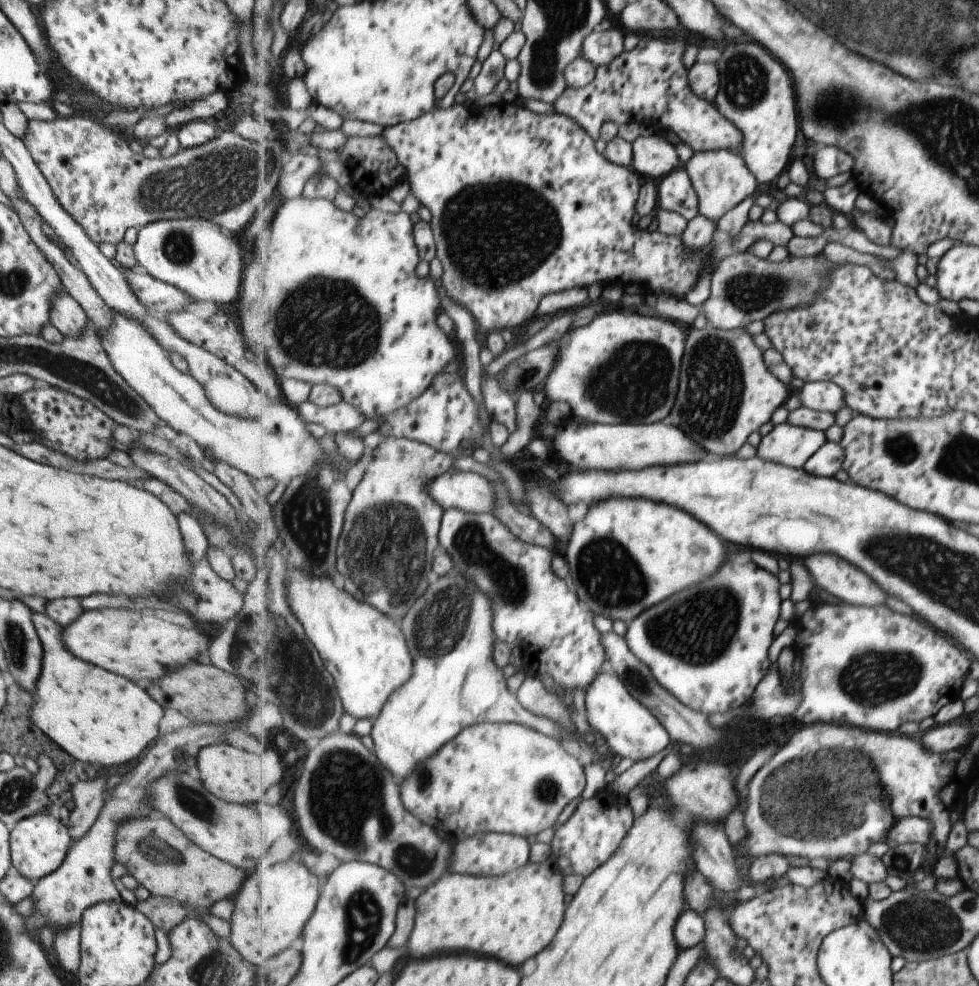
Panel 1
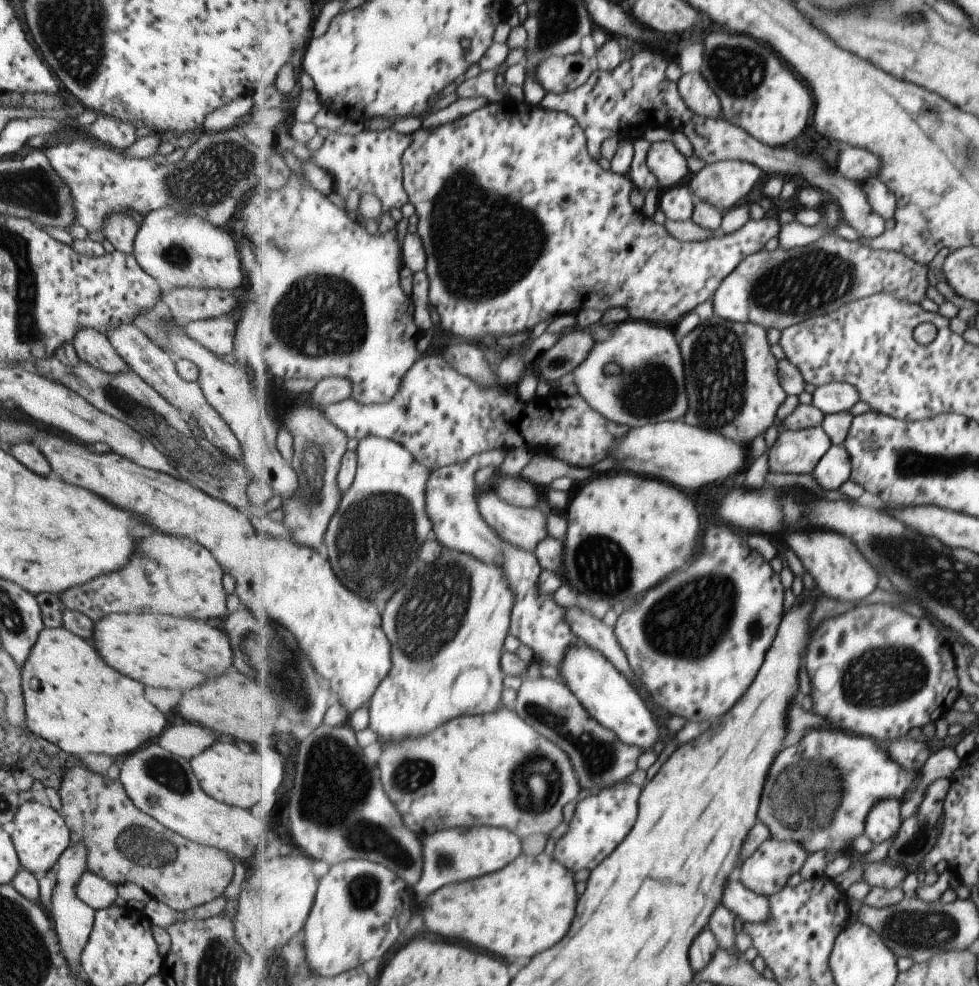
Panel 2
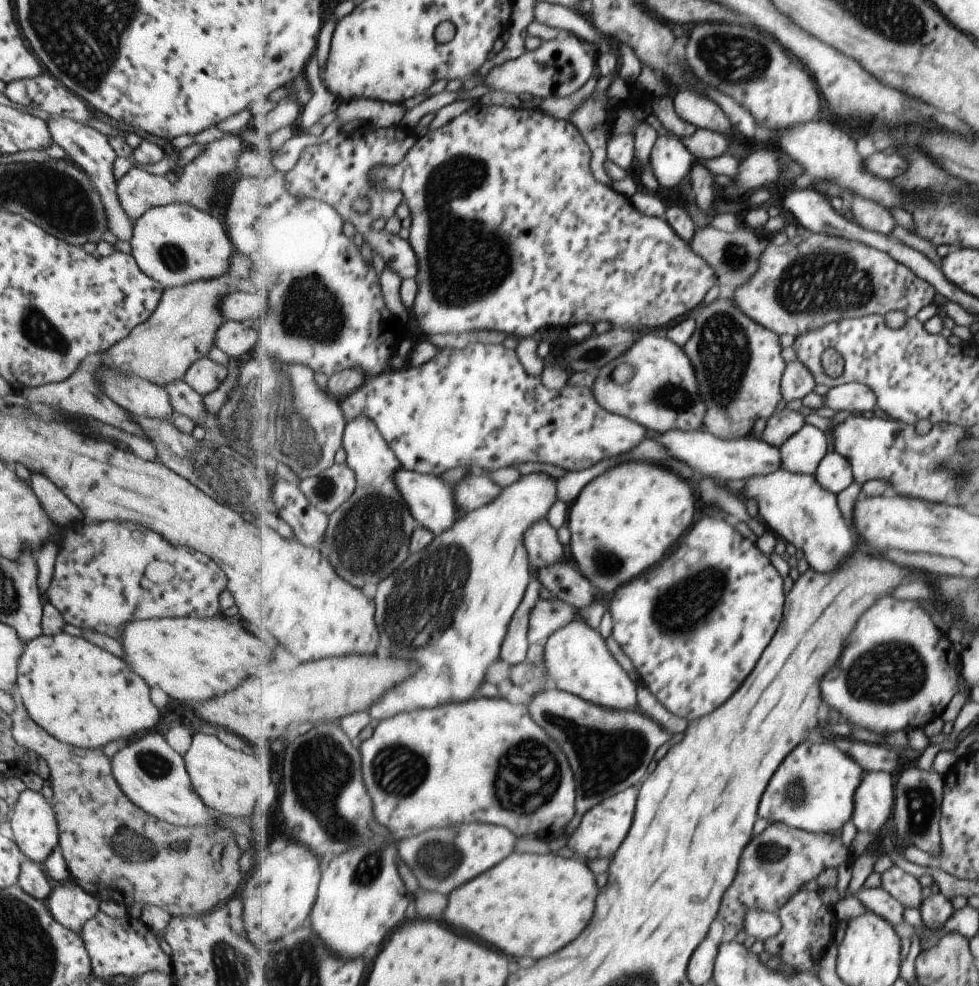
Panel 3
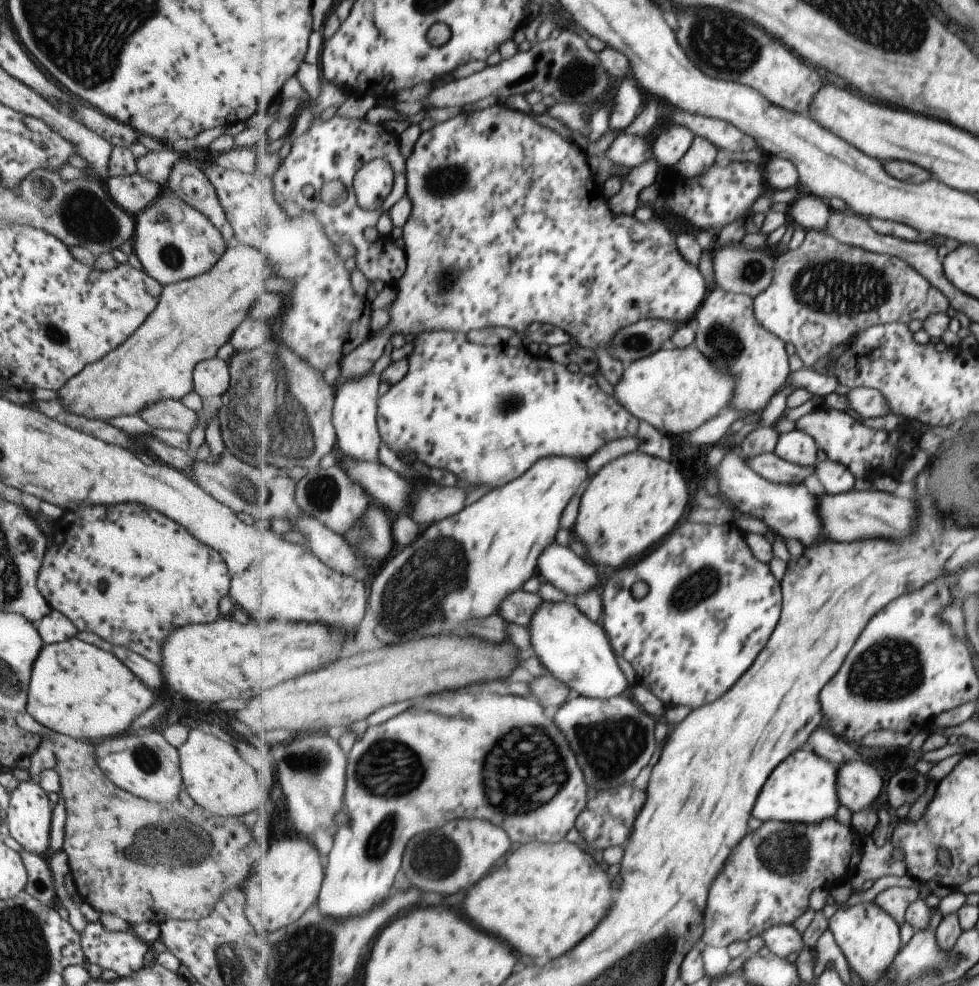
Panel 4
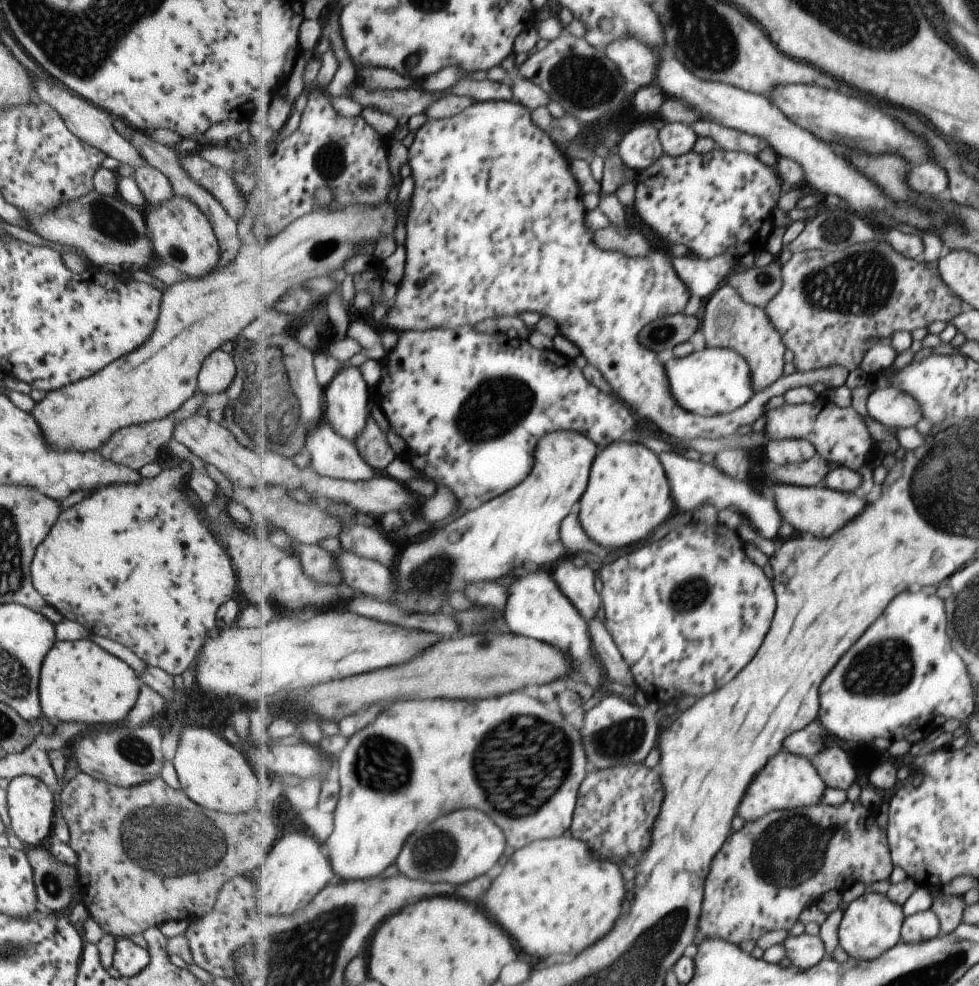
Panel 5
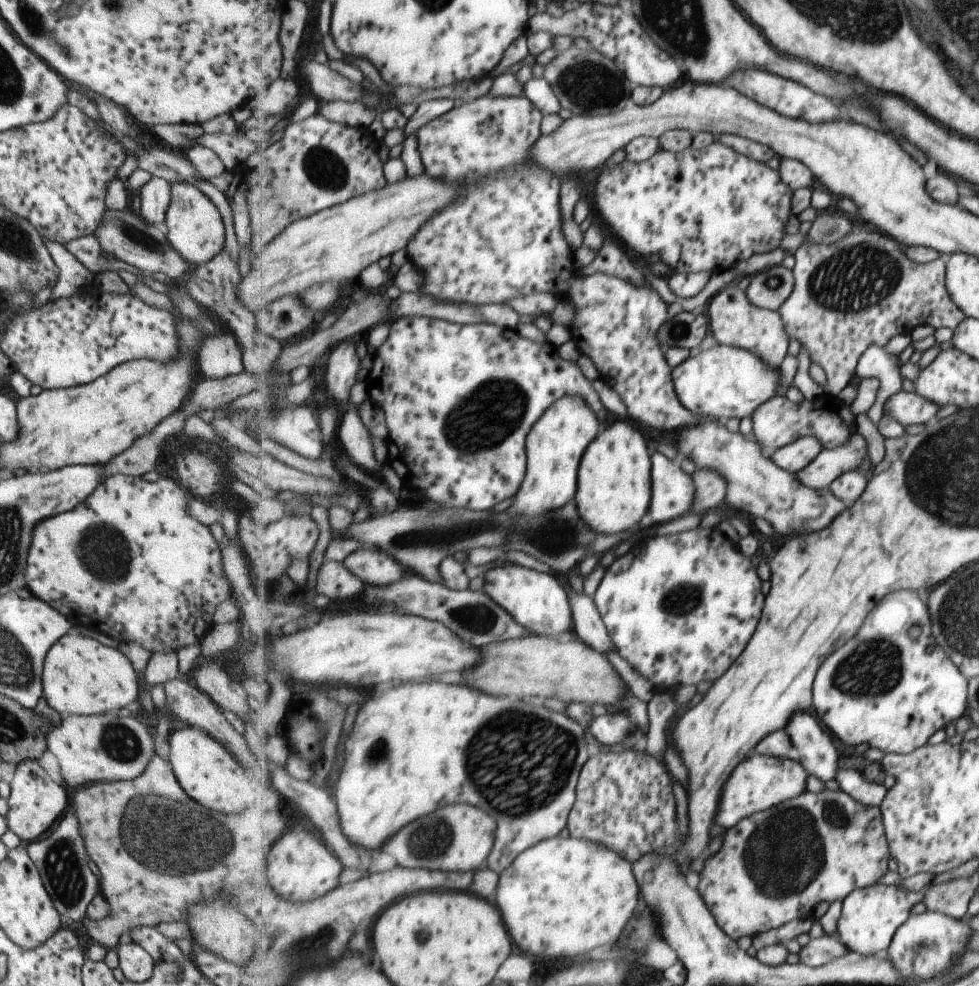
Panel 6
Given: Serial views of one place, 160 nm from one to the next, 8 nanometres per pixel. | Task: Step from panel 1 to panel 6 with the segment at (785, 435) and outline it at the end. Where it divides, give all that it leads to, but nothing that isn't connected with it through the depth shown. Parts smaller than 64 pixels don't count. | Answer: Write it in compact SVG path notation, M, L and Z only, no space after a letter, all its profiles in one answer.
M807 436L775 452L769 452L773 462L791 473L799 473L824 450L815 436Z

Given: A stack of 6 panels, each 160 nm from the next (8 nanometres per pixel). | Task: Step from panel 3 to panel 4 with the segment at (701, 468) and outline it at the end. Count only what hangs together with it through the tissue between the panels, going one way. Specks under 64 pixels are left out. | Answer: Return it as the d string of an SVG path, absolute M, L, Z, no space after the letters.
M765 452L765 454L757 454L753 458L742 458L742 460L763 478L779 484L799 484L816 473L815 468L792 464L774 452Z

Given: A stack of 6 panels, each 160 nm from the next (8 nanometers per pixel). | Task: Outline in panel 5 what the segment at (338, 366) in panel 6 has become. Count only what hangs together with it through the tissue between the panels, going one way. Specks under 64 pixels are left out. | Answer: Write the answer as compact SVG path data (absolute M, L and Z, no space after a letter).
M347 366L337 374L336 378L333 378L333 382L326 388L325 415L337 434L341 434L351 442L357 442L357 436L367 428L369 402L372 399L369 396L375 397L374 391L365 382L358 366Z

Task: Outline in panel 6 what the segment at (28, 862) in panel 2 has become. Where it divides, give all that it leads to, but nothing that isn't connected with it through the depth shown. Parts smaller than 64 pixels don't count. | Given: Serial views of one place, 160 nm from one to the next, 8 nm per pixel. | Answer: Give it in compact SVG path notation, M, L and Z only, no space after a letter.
M25 760L18 763L9 785L10 795L6 799L8 811L4 819L8 830L13 832L23 844L37 840L43 832L51 828L55 820L61 819L65 810L69 808L69 800L63 787L53 782L51 776L36 761Z

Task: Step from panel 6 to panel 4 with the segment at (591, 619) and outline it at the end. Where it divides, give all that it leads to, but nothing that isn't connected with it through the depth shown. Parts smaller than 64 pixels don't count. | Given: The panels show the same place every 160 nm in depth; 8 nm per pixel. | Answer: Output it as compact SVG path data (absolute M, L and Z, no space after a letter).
M558 541L541 554L537 568L541 580L562 591L567 599L579 598L599 584L595 566Z

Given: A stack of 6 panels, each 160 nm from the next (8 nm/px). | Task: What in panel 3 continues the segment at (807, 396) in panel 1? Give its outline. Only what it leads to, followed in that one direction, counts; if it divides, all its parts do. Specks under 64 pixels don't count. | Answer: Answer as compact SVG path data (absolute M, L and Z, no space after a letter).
M849 382L841 386L829 388L825 394L825 407L835 412L850 412L863 415L865 412L873 412L878 408L878 396L876 392L866 384Z

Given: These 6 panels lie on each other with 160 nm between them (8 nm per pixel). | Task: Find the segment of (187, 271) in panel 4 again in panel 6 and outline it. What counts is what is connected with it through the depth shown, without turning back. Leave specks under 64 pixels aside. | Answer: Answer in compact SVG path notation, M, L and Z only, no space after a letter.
M185 182L169 184L171 198L163 218L167 228L165 240L190 267L203 265L225 246L226 241L229 240L229 230L223 227L217 208L199 192L196 186L185 184Z

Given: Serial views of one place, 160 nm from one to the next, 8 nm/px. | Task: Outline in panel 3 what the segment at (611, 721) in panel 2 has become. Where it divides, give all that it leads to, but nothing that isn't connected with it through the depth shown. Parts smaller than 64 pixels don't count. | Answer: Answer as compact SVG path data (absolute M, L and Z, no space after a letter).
M575 619L559 628L544 646L545 669L557 688L573 693L589 702L612 709L639 709L638 685L607 648L605 638L583 619Z

